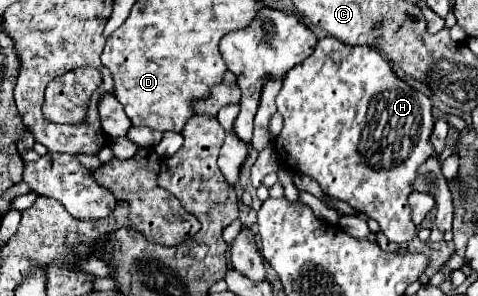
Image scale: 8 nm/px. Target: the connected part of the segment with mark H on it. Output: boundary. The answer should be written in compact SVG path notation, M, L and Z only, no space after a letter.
M327 36L317 42L315 52L305 62L289 70L277 96L277 108L285 118L285 126L275 140L275 150L285 166L315 178L325 194L347 202L351 208L379 222L391 242L401 244L415 236L407 198L413 192L419 166L433 156L431 132L435 120L429 96L401 80L389 62L371 46L345 46L337 38Z

